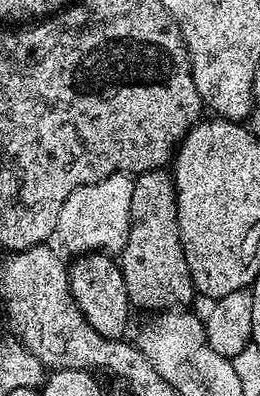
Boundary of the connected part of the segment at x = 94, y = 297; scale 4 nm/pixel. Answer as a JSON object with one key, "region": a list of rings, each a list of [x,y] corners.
{"region":[[[102,251],[86,252],[74,260],[77,261],[68,265],[69,292],[75,298],[79,310],[85,315],[89,325],[99,334],[103,334],[103,338],[122,339],[129,328],[131,305],[120,263],[112,255]]]}

